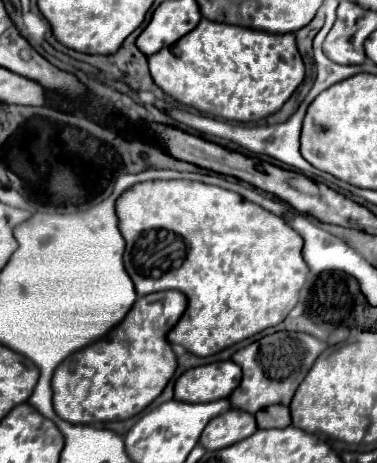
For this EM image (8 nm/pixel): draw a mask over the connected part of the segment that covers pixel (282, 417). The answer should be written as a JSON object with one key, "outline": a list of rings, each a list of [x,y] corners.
{"outline":[[[268,406],[256,414],[258,428],[286,428],[290,426],[290,410],[286,406]]]}

